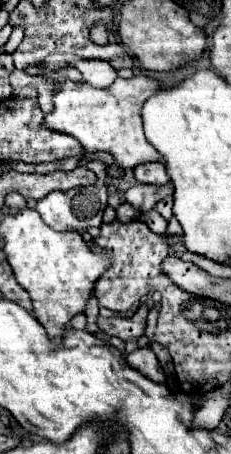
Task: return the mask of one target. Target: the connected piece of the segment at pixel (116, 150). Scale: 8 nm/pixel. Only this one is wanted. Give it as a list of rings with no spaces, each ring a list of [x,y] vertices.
[[[134,76],[130,80],[118,78],[110,88],[98,90],[90,84],[76,84],[68,80],[64,88],[54,94],[54,112],[46,114],[44,124],[50,130],[66,132],[80,140],[86,152],[108,152],[122,168],[136,168],[146,162],[162,162],[158,150],[146,140],[142,130],[142,104],[156,92],[162,90],[158,80],[146,76]]]

